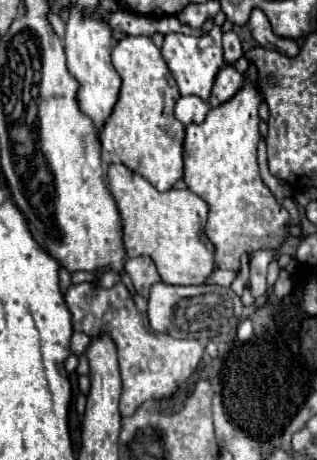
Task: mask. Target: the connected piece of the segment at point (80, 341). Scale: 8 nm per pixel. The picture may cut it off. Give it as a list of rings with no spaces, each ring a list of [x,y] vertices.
[[[74,331],[70,340],[71,352],[77,356],[83,355],[90,343],[90,340],[89,336],[87,336],[86,340],[86,335],[84,333]]]

